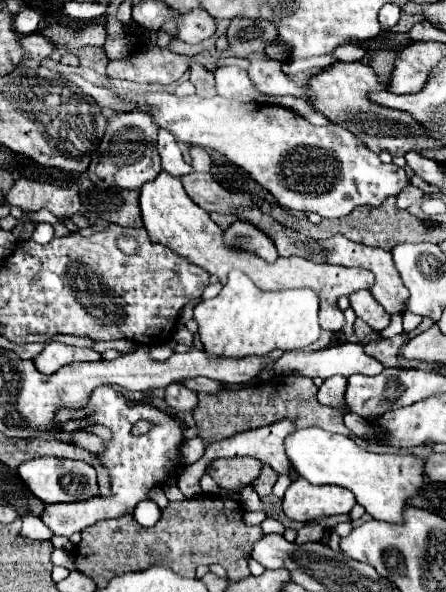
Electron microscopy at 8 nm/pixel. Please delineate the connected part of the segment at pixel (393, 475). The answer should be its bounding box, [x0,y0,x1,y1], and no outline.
[285,428,425,524]

